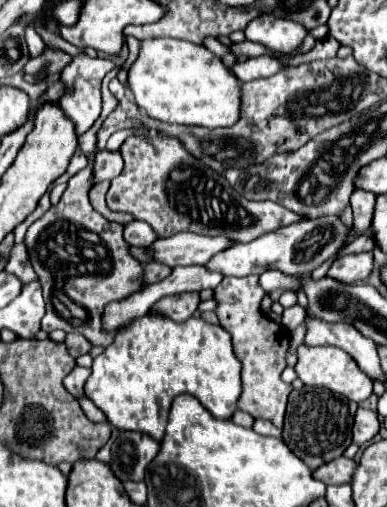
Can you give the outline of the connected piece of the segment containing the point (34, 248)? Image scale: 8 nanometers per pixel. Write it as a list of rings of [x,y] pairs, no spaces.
[[[91,164],[69,178],[59,204],[27,228],[25,246],[47,304],[41,330],[75,332],[83,334],[91,344],[107,346],[115,332],[105,334],[101,330],[103,306],[143,288],[143,266],[129,254],[129,246],[123,240],[123,226],[109,222],[93,210],[87,196],[91,188],[89,178]]]

